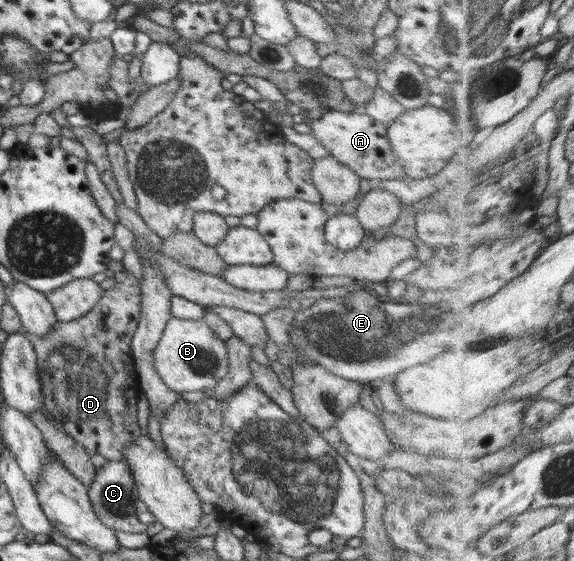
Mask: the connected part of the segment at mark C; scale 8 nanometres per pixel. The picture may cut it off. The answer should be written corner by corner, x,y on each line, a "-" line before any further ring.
109,461
96,471
95,480
87,488
87,494
98,520
114,531
130,533
146,532
149,524
155,522
148,506
140,502
137,496
130,469
120,461

